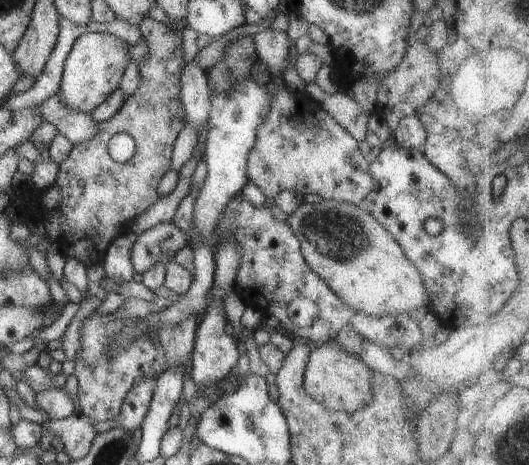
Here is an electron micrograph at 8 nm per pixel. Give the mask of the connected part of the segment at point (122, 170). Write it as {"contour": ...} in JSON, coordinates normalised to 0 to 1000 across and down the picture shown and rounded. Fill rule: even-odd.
{"contour":[[[272,37],[259,52],[267,77],[276,90],[278,110],[259,129],[265,166],[261,189],[236,211],[234,224],[208,256],[183,265],[183,286],[164,303],[134,314],[129,338],[115,346],[98,404],[113,406],[113,432],[106,449],[129,473],[129,499],[121,499],[113,516],[113,538],[123,555],[142,555],[155,563],[185,563],[208,518],[231,499],[244,495],[250,471],[272,456],[295,434],[297,396],[306,376],[323,361],[321,342],[335,288],[350,269],[350,245],[338,200],[338,168],[344,142],[342,67],[323,62],[287,37]],[[219,286],[238,286],[253,303],[253,331],[246,344],[216,348],[202,325],[208,297]]]}

